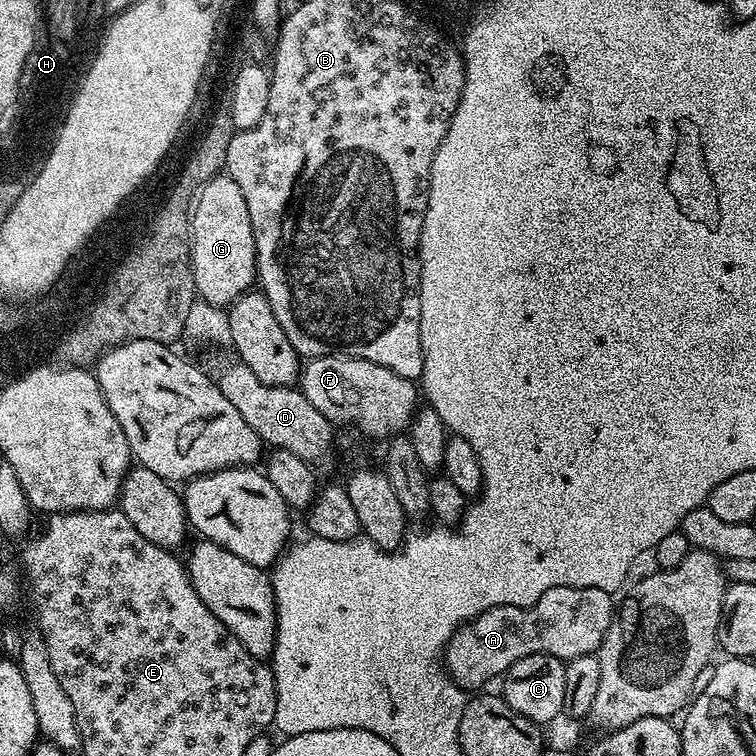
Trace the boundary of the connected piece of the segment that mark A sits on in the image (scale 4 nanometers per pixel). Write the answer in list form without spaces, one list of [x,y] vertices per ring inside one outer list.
[[[554,586],[550,590],[546,590],[546,594],[542,594],[542,598],[538,598],[538,602],[534,602],[528,608],[519,608],[518,606],[494,606],[490,610],[486,610],[482,614],[478,614],[474,620],[468,621],[467,624],[463,624],[460,628],[457,628],[456,632],[450,638],[447,648],[444,649],[442,657],[443,663],[446,665],[446,671],[452,678],[452,683],[459,686],[461,689],[469,690],[468,688],[476,688],[472,690],[480,690],[487,680],[503,677],[510,666],[514,666],[514,662],[518,662],[518,658],[526,658],[530,654],[546,654],[547,656],[553,656],[562,661],[570,661],[579,656],[593,655],[599,649],[600,643],[604,641],[604,635],[606,630],[610,626],[612,617],[614,615],[614,596],[613,593],[606,590],[598,590],[597,588],[575,588],[574,586]]]

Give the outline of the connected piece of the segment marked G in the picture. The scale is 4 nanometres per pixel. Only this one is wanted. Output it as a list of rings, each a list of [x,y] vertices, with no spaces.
[[[217,174],[199,189],[200,201],[195,201],[191,209],[191,246],[192,273],[196,295],[205,304],[227,306],[238,299],[243,292],[249,291],[257,283],[256,247],[254,246],[254,230],[250,226],[250,210],[246,210],[246,198],[242,198],[242,190],[238,190],[238,182],[226,174]]]

